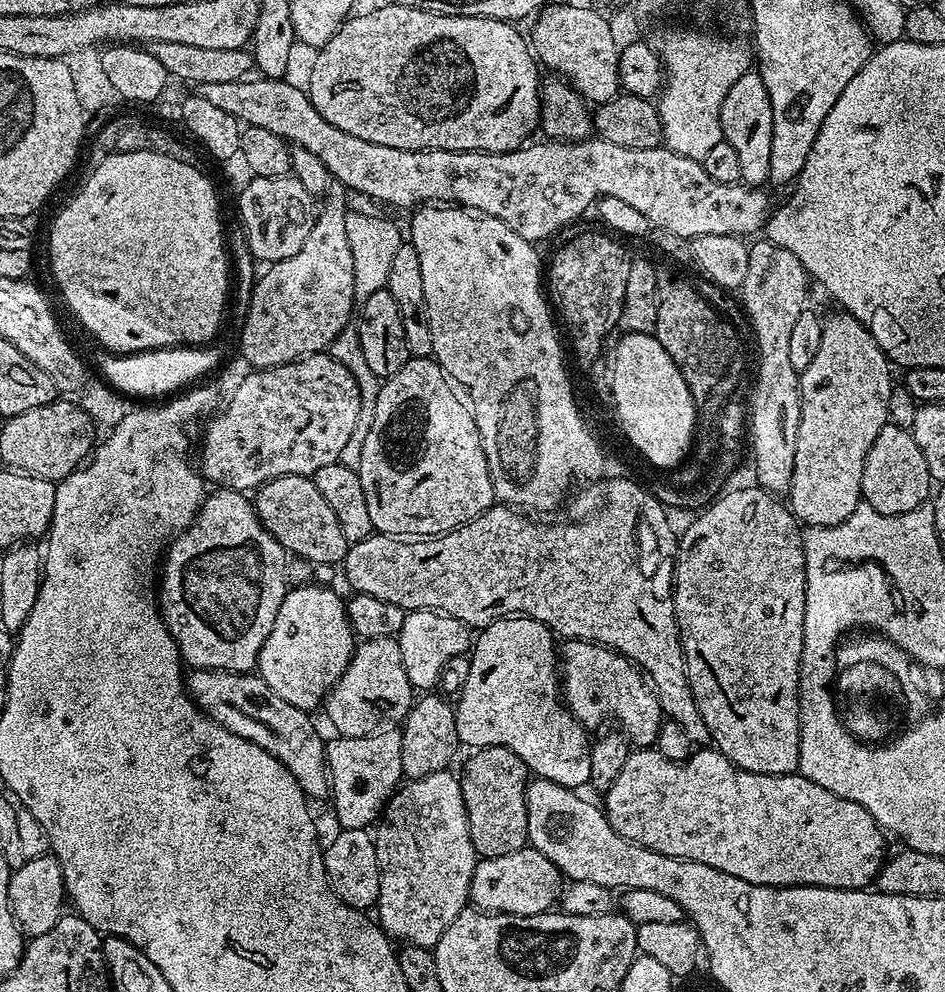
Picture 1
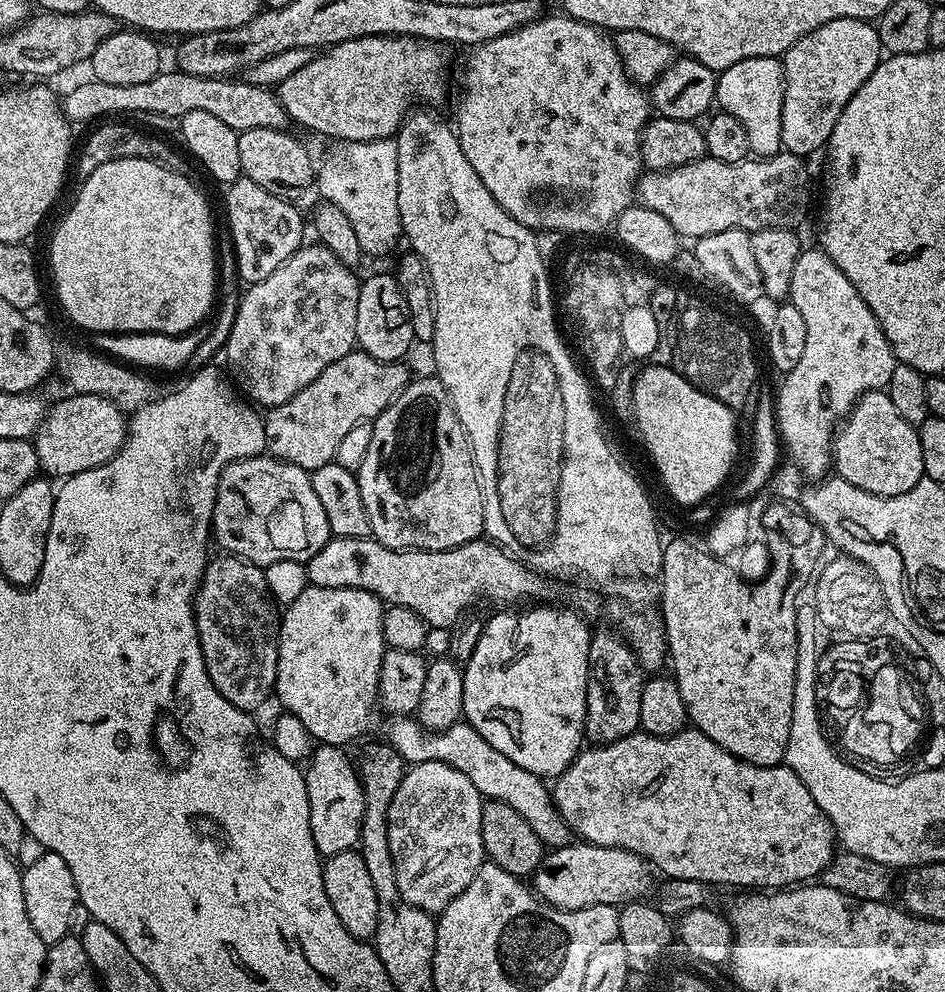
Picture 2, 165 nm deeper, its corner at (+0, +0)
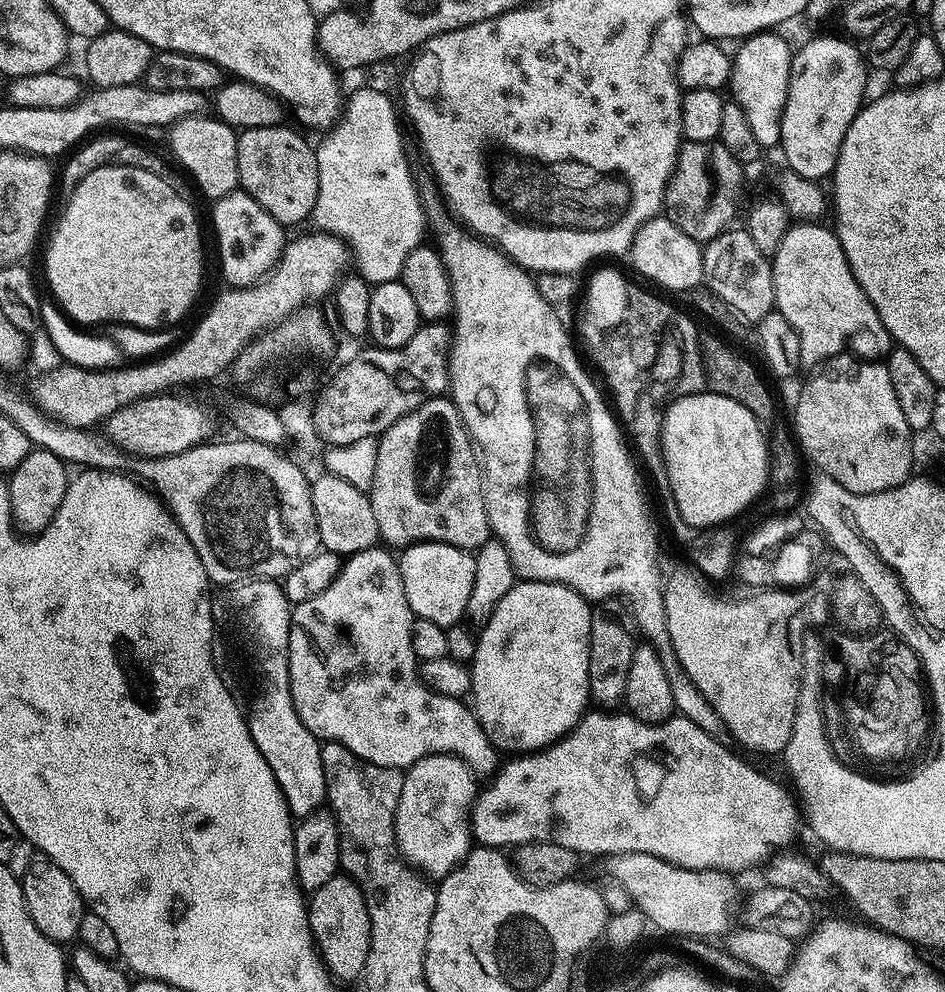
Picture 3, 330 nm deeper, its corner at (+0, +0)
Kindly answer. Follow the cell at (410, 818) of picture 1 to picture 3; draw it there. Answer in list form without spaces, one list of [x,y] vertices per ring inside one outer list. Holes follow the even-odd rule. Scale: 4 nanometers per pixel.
[[[423,756],[404,772],[402,794],[396,807],[396,847],[411,867],[425,877],[443,878],[460,867],[474,844],[471,807],[478,795],[477,777],[457,756]]]

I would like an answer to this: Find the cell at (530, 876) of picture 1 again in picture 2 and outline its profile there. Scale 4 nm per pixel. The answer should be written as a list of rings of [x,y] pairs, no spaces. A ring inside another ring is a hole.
[[[569,842],[562,848],[551,849],[545,855],[544,861],[531,877],[530,884],[544,903],[569,912],[595,904],[623,906],[643,901],[654,888],[651,875],[653,873],[644,857],[627,852],[624,848]]]

